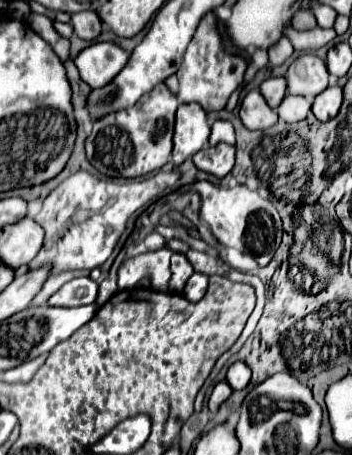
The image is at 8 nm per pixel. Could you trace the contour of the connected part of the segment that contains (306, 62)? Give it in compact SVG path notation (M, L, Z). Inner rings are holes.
M299 55L287 71L287 89L291 95L307 99L317 97L329 85L329 73L325 61L315 55Z

